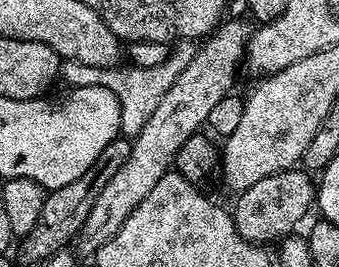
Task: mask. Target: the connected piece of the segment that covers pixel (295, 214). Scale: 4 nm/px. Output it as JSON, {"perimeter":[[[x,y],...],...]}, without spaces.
{"perimeter":[[[301,168],[285,170],[276,172],[276,176],[264,176],[264,180],[252,184],[252,188],[241,191],[237,198],[238,203],[232,206],[232,213],[240,236],[255,244],[274,244],[293,235],[294,225],[312,210],[316,202],[316,182]]]}

